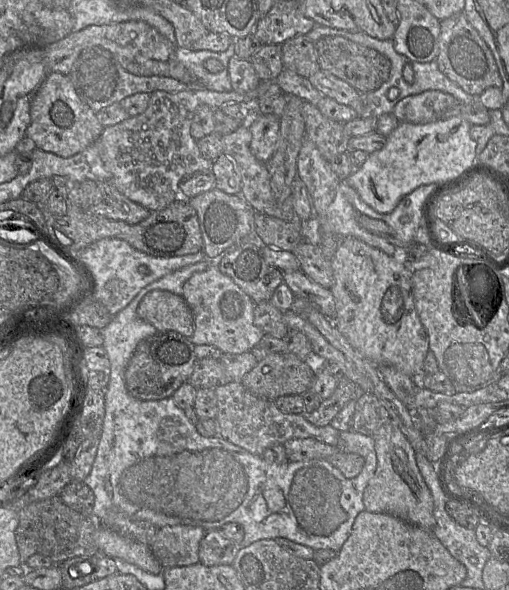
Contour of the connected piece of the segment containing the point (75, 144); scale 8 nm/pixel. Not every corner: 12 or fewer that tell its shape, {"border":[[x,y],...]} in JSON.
{"border":[[48,72],[25,136],[71,157],[103,125],[68,75]]}

